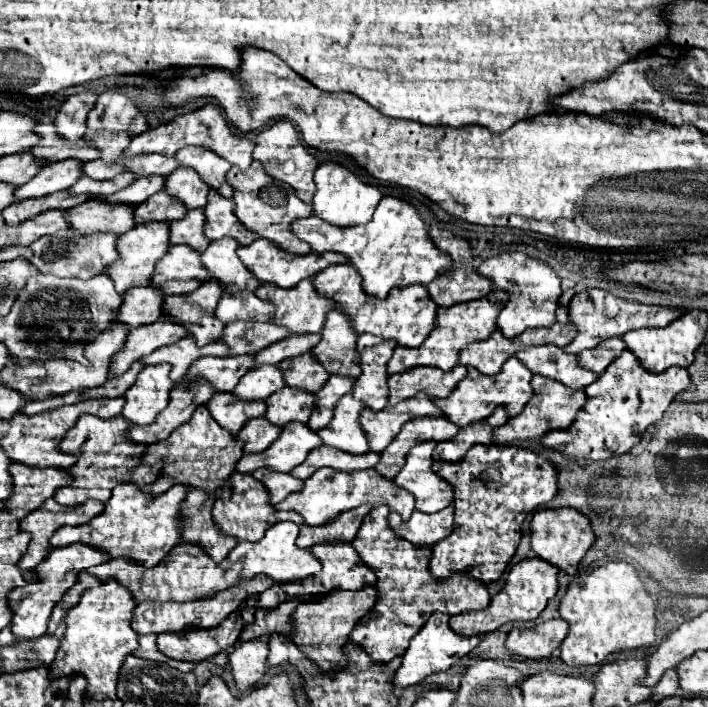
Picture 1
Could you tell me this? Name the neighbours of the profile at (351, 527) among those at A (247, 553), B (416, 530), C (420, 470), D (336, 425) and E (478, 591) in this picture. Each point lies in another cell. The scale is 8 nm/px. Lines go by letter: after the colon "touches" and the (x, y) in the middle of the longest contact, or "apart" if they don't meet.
A: touches (298, 545)
B: apart
C: apart
D: apart
E: touches (361, 524)

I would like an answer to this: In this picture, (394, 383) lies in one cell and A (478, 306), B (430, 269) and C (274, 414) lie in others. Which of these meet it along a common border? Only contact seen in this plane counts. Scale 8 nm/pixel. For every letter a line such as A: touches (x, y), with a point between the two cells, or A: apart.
A: touches (425, 366)
B: apart
C: apart

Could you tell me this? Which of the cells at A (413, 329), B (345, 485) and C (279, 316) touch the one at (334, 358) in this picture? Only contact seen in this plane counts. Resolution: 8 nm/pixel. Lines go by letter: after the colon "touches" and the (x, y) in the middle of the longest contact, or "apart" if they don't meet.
A: touches (348, 320)
B: apart
C: touches (326, 317)

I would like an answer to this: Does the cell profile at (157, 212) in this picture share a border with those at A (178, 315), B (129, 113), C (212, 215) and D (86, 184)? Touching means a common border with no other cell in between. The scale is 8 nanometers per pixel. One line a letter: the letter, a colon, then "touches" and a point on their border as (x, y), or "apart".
A: apart
B: apart
C: apart
D: apart

